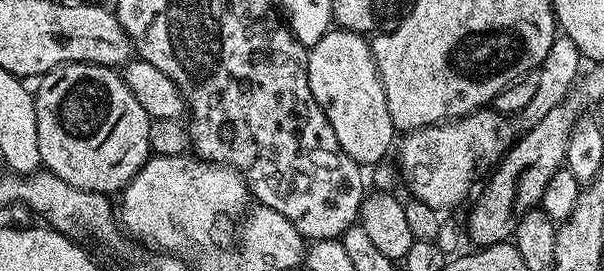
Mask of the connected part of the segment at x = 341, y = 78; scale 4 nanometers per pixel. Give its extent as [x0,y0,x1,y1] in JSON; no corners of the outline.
[308,28,398,168]

